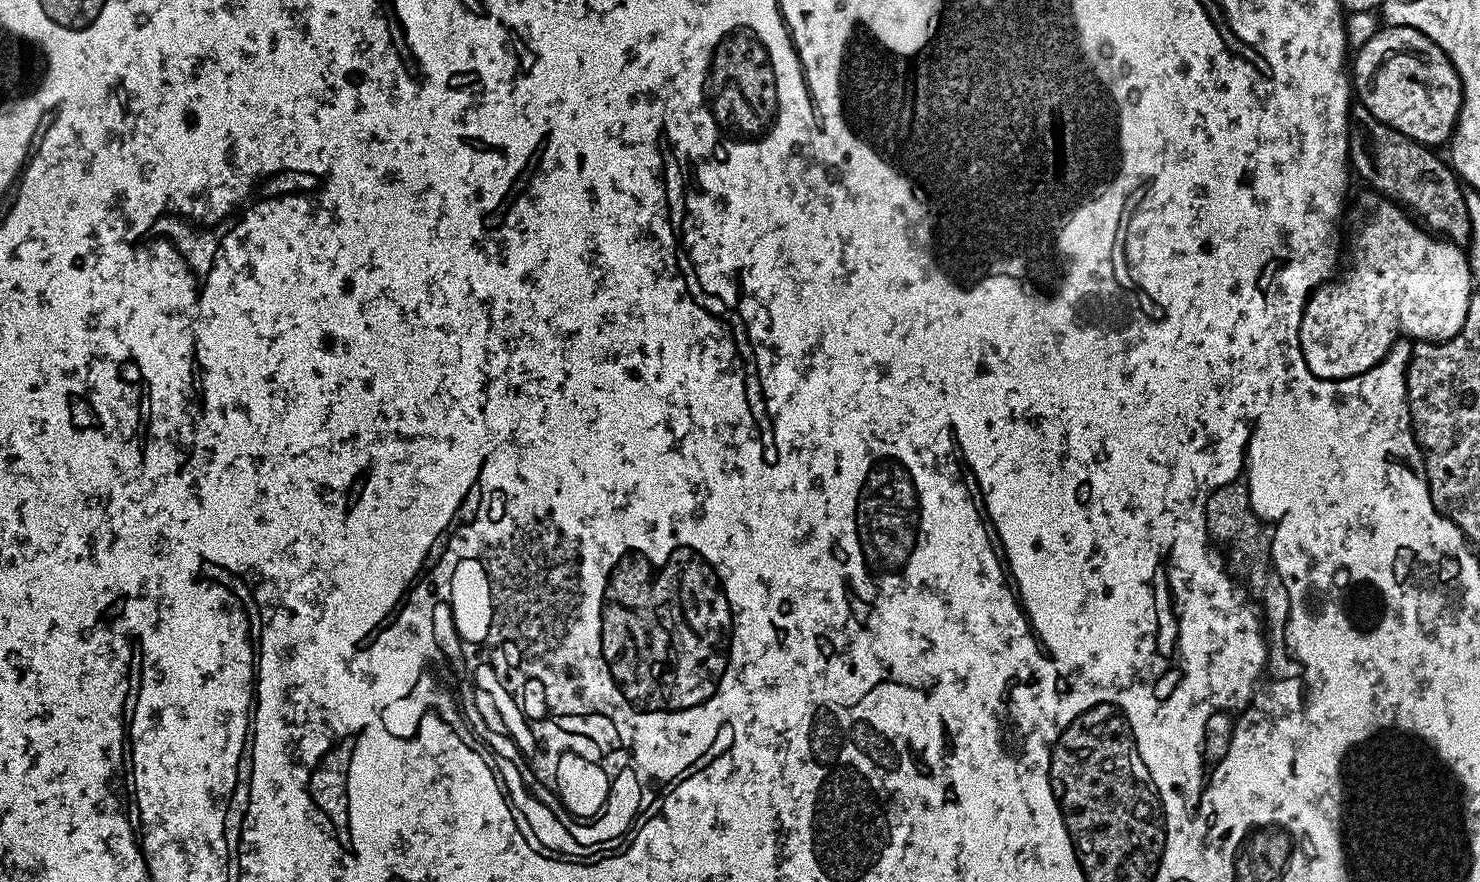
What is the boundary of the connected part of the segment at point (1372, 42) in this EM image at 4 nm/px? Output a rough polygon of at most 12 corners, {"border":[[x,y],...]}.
{"border":[[1384,26],[1350,80],[1365,113],[1447,145],[1464,87],[1426,34]]}

